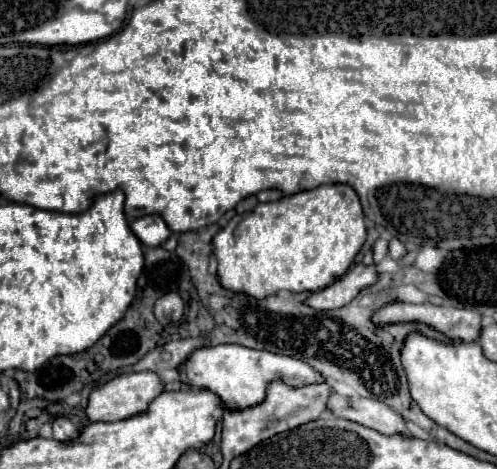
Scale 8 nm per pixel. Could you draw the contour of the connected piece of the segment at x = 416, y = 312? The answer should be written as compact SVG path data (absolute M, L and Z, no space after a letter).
M391 302L391 304L381 306L377 310L377 314L373 314L373 322L377 322L377 326L385 326L391 323L420 322L435 328L437 332L445 334L451 340L463 340L463 342L475 342L479 338L479 330L481 330L481 316L477 312L473 312L472 307L455 307L445 304L445 302L443 306L415 304L415 302Z

